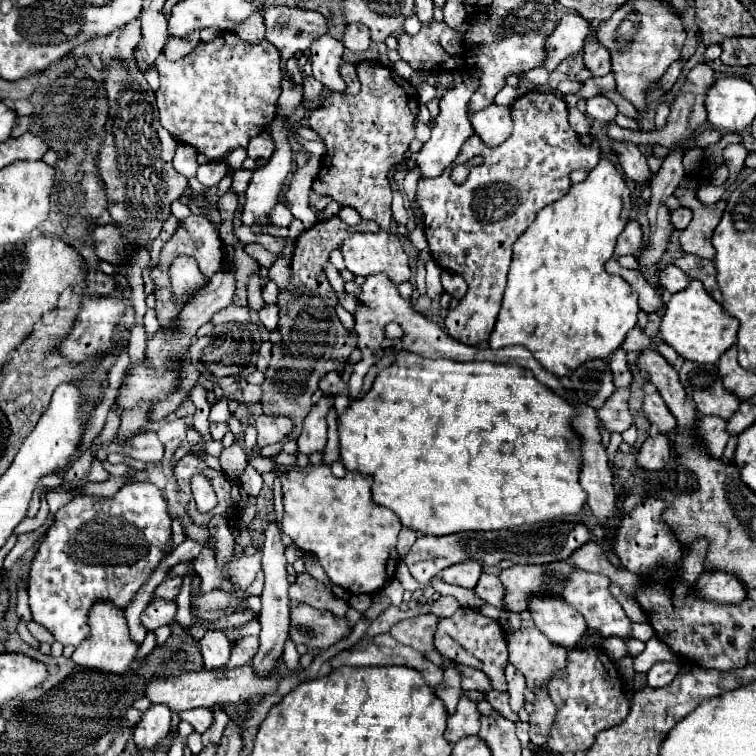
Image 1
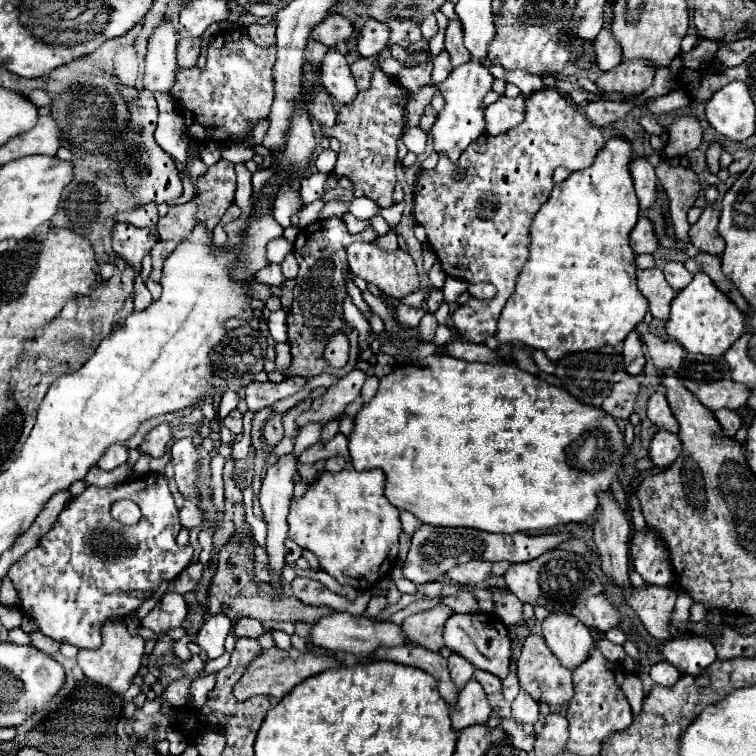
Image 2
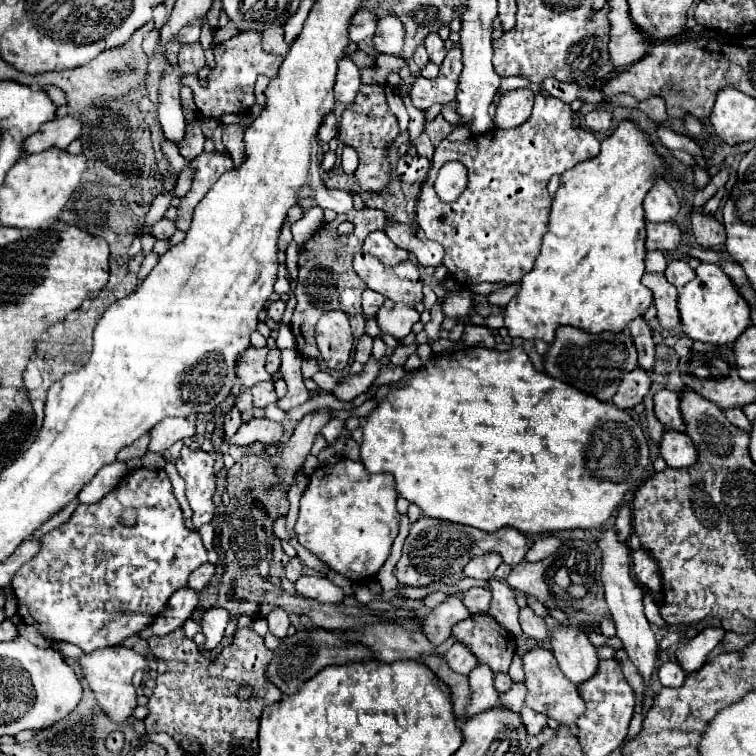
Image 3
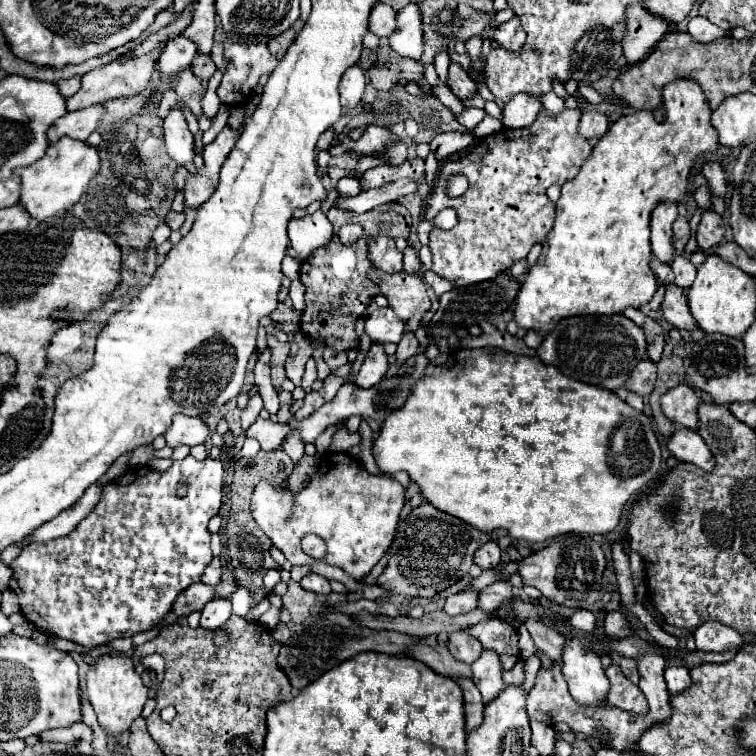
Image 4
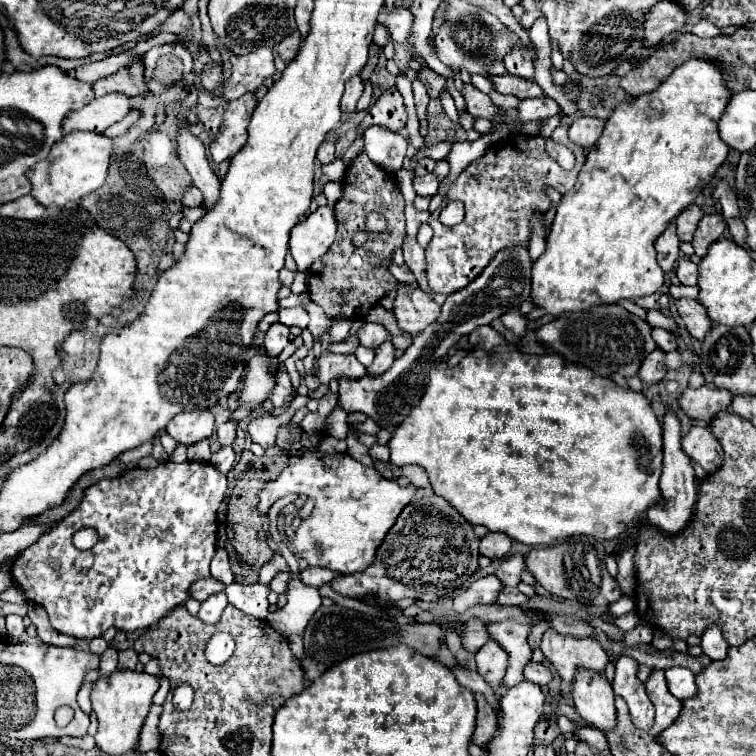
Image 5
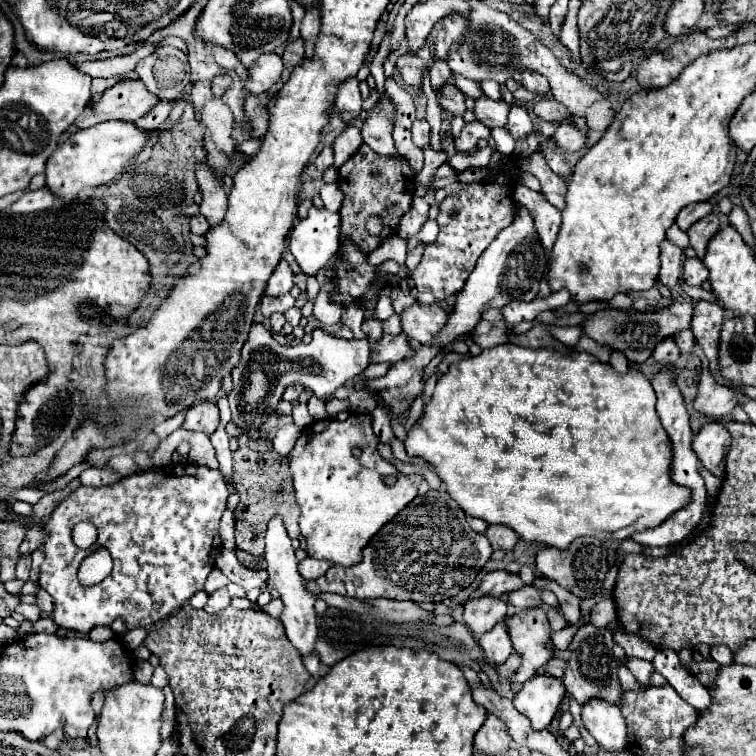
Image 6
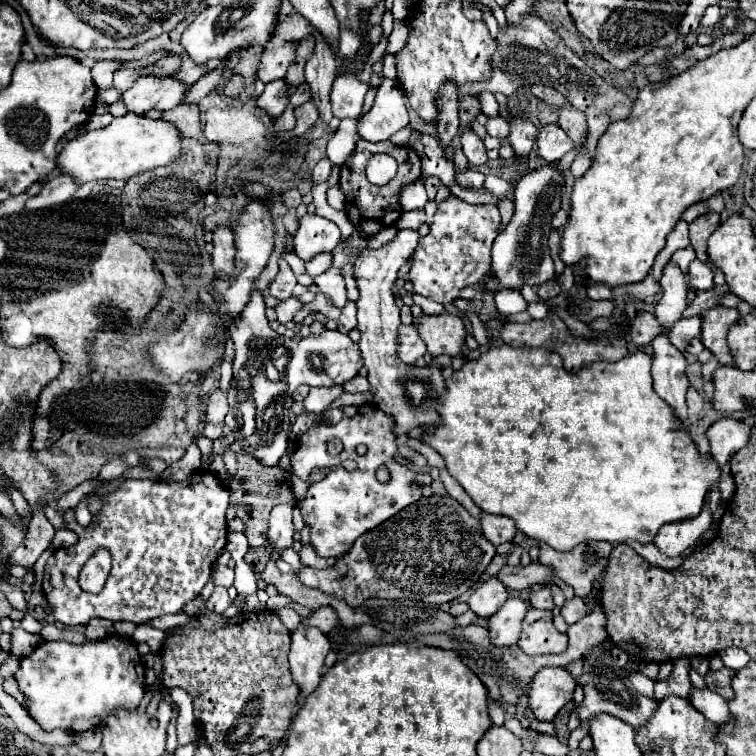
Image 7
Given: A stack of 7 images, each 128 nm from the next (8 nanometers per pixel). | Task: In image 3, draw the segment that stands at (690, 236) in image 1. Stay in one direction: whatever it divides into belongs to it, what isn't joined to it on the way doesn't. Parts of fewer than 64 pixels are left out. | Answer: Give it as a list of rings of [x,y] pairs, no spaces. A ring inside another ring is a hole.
[[[696,204],[692,210],[692,232],[702,248],[718,248],[726,240],[722,222],[718,222],[714,216],[706,216],[702,212],[702,204]]]

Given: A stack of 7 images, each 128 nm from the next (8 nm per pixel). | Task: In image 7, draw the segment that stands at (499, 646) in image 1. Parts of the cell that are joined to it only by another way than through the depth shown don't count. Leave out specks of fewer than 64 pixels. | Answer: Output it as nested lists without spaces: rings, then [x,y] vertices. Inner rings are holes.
[[[530,608],[522,622],[518,646],[530,656],[562,654],[568,648],[568,636],[554,628],[550,610]]]

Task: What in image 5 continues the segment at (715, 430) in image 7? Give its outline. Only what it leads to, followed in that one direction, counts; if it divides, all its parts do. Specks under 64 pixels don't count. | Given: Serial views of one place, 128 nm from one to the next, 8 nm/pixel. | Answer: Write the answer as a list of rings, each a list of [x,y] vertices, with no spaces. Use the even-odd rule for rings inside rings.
[[[692,426],[682,438],[682,450],[708,474],[716,472],[722,464],[722,448],[708,426]]]

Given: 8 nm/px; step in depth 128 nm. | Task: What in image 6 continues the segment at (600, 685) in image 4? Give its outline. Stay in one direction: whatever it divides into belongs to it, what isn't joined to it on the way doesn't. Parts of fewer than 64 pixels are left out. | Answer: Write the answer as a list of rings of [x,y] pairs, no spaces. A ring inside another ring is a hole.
[[[588,700],[582,706],[582,722],[604,750],[626,750],[626,722],[616,704]]]

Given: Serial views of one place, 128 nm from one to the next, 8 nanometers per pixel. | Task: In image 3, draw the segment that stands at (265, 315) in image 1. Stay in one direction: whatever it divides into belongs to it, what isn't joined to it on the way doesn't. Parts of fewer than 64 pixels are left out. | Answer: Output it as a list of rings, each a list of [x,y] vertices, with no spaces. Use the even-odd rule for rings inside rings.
[[[282,320],[278,322],[278,336],[276,336],[276,346],[282,350],[282,348],[294,348],[294,334],[290,330],[290,326],[282,324]]]

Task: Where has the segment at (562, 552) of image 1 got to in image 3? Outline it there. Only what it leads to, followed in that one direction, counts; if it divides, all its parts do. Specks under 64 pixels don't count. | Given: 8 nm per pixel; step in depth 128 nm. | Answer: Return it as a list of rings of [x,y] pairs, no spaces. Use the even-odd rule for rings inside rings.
[[[420,518],[418,522],[412,524],[412,530],[406,538],[404,550],[402,550],[402,558],[396,564],[396,578],[400,584],[406,586],[428,586],[434,580],[450,580],[454,576],[460,576],[462,568],[478,554],[486,554],[486,552],[496,552],[502,556],[502,560],[510,566],[516,566],[524,560],[532,540],[526,538],[526,544],[522,548],[512,548],[506,540],[502,540],[504,530],[498,530],[494,534],[482,532],[478,528],[470,528],[470,526],[462,526],[462,524],[454,524],[454,522],[446,522],[446,520],[434,520],[434,518]]]

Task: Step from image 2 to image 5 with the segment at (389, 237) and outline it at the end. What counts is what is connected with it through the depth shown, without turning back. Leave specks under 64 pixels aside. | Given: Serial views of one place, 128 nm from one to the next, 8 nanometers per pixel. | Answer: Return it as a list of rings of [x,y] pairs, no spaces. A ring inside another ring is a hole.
[[[390,262],[388,268],[390,268],[390,274],[392,274],[398,282],[406,282],[406,284],[410,284],[410,286],[418,286],[418,284],[416,284],[416,278],[414,278],[414,274],[408,270],[408,266],[398,266],[398,264]]]

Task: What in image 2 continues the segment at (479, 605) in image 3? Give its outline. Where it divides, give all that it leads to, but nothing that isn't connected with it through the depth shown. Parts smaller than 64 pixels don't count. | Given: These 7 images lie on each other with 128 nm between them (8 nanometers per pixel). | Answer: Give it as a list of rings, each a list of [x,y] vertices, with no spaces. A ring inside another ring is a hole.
[[[458,590],[454,596],[442,598],[442,604],[452,608],[454,612],[462,612],[462,614],[478,612],[478,600],[472,596],[470,590]]]

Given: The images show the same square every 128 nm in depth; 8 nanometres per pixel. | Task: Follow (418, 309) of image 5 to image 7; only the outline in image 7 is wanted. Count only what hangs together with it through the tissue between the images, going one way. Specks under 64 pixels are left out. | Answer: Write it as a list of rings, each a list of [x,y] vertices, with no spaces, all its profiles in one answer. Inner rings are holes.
[[[442,312],[434,316],[422,314],[418,320],[414,320],[414,326],[418,328],[420,338],[424,340],[432,356],[440,356],[440,354],[456,356],[466,338],[464,322],[460,320],[460,316],[450,312]]]

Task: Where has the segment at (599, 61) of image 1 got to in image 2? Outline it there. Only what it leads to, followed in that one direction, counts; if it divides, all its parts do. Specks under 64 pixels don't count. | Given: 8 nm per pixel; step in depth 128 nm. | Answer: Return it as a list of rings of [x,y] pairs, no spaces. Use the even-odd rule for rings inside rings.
[[[610,24],[606,28],[602,28],[602,32],[594,38],[592,44],[594,44],[594,52],[596,52],[596,64],[602,72],[608,72],[622,62],[620,44],[612,38]]]

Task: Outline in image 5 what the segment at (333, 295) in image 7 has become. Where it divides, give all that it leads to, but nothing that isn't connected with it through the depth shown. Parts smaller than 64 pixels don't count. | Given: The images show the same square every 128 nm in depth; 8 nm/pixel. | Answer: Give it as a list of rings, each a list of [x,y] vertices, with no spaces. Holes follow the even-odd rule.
[[[308,304],[306,306],[306,312],[310,314],[310,324],[308,324],[308,330],[312,332],[312,336],[314,336],[314,340],[322,340],[322,336],[326,334],[326,330],[332,326],[332,318],[328,318],[326,314],[324,314],[324,310],[320,308],[320,306],[316,306],[316,304]]]

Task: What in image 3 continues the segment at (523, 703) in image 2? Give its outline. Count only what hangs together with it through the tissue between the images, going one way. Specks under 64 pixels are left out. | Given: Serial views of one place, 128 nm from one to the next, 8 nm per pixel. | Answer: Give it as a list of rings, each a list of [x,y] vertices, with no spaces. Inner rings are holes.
[[[524,704],[522,710],[520,710],[520,720],[522,720],[522,724],[526,726],[528,736],[536,736],[536,734],[546,726],[546,716],[540,714],[540,712],[532,712],[526,704]]]

